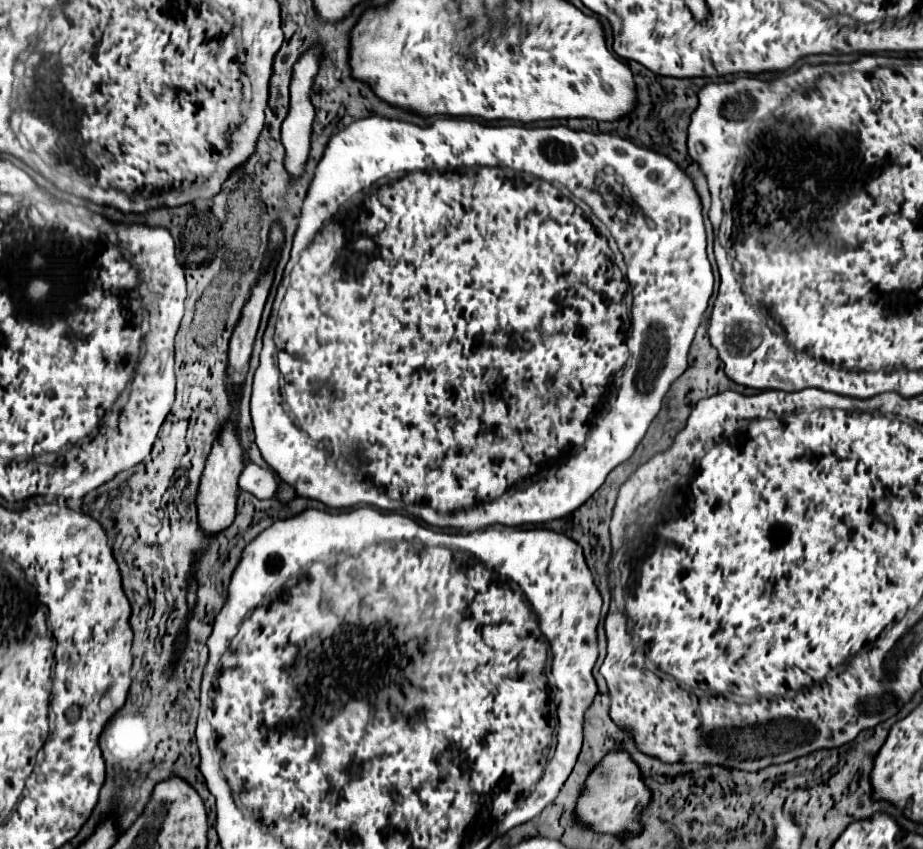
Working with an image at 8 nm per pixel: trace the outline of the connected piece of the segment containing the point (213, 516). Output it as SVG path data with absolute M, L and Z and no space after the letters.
M227 420L225 426L221 428L217 440L213 442L209 456L207 456L207 464L201 474L201 482L199 482L199 494L195 500L199 528L207 536L215 536L217 532L221 532L221 530L229 528L229 524L233 524L235 514L237 514L237 496L239 496L237 478L243 468L245 468L245 452L239 444L235 424L231 420Z

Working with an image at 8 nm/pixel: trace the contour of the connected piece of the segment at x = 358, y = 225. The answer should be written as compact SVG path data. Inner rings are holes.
M369 116L369 118L363 118L363 120L357 120L357 122L353 122L353 124L351 124L351 126L347 126L347 128L345 128L345 130L341 130L341 132L339 132L339 134L335 134L335 136L333 136L333 138L331 138L331 140L329 140L329 144L327 144L327 148L325 148L325 156L323 156L323 158L321 158L321 162L319 162L319 166L317 166L317 170L315 170L315 176L313 176L313 182L311 182L311 186L309 186L309 192L307 192L307 196L305 196L305 202L303 202L303 208L301 208L301 216L299 216L299 226L297 226L297 232L295 232L295 235L294 235L294 239L293 239L293 245L292 245L292 249L291 249L291 253L290 253L290 258L289 258L289 264L287 264L287 268L291 268L291 266L293 266L293 264L295 264L295 262L297 262L297 260L299 260L299 262L297 262L297 264L295 264L295 266L293 266L293 270L291 270L291 274L290 274L290 278L289 278L289 284L288 284L288 285L287 285L287 288L286 288L286 294L285 294L285 295L276 295L276 297L275 297L275 300L274 300L274 303L273 303L273 307L272 307L272 309L273 309L273 310L272 310L272 313L271 313L271 316L270 316L270 318L269 318L269 321L268 321L268 325L267 325L267 328L274 328L274 337L273 337L273 336L265 336L265 338L263 338L263 340L265 340L265 342L263 342L263 350L261 350L261 364L259 364L259 368L257 368L257 372L255 372L255 380L253 380L253 396L251 396L251 418L253 418L253 428L255 428L255 442L257 442L257 446L259 446L259 450L261 450L261 454L263 454L263 458L265 458L265 462L267 462L267 464L269 464L269 466L271 466L271 468L273 468L273 470L275 470L275 472L277 472L277 474L279 474L279 478L281 478L281 480L283 480L283 482L285 482L285 484L289 484L289 486L293 486L293 488L295 488L295 492L297 492L297 496L303 496L303 498L311 498L311 500L319 500L319 502L323 502L323 504L325 504L325 506L329 506L329 508L351 508L351 506L355 506L355 504L369 504L369 506L375 506L375 508L379 508L379 510L403 510L403 512L407 512L407 508L409 508L409 506L421 506L421 510L423 510L423 508L431 508L431 512L429 512L429 514L427 514L427 512L425 512L425 516L423 516L423 512L421 512L421 518L425 518L425 522L427 522L427 524L431 524L431 526L439 526L439 528L461 528L461 530L483 530L483 528L487 528L487 526L493 526L493 524L503 524L503 526L519 526L519 524L543 524L543 522L549 522L549 520L555 520L555 518L563 518L563 516L567 516L567 514L571 514L571 512L573 512L573 510L577 510L577 508L579 508L579 506L581 506L581 504L583 504L583 502L585 502L585 500L589 500L589 496L593 496L593 492L595 492L595 490L597 490L597 488L599 488L599 486L601 486L601 484L603 484L603 482L605 482L605 478L607 478L607 474L609 474L609 472L611 472L611 470L613 470L613 468L615 468L615 466L619 466L619 464L623 464L623 462L625 462L625 460L627 460L627 458L631 458L631 454L633 454L633 452L635 452L635 448L637 448L637 444L639 444L639 442L641 442L641 440L643 440L643 436L645 436L645 432L647 432L647 428L649 428L649 424L651 424L651 420L653 420L653 418L655 418L655 416L657 416L657 412L659 412L659 408L661 408L661 400L663 400L663 396L665 396L665 394L667 394L667 390L669 390L669 386L671 386L671 384L673 384L673 382L675 382L675 380L677 380L677 378L679 378L679 376L681 376L681 374L683 374L683 372L685 372L685 368L687 368L687 352L689 352L689 346L691 346L691 342L693 342L693 338L695 338L695 330L697 330L697 326L699 326L699 324L701 324L701 318L703 318L703 312L705 312L705 310L707 310L707 302L709 302L709 296L711 296L711 294L713 294L713 272L711 272L711 264L709 264L709 260L707 260L707 252L705 252L705 246L707 246L707 240L705 240L705 226L703 226L703 216L701 216L701 200L699 200L699 196L697 196L697 192L695 192L695 188L693 188L693 182L689 182L689 176L685 176L685 172L681 172L681 168L677 168L677 164L675 164L675 162L673 162L673 160L669 160L669 158L667 158L667 156L663 156L663 154L657 154L657 152L653 152L653 150L647 150L647 148L643 148L643 146L637 146L637 144L635 144L635 142L631 142L631 140L625 140L625 138L623 138L623 137L619 137L619 136L617 136L617 135L616 135L616 134L611 134L611 133L601 133L601 132L600 132L600 133L592 133L592 132L575 132L575 130L571 130L571 128L567 128L567 126L553 126L553 128L525 128L525 126L483 126L483 124L479 124L479 122L475 122L475 120L455 120L455 118L439 118L439 120L435 120L435 122L433 122L433 124L429 124L429 126L425 126L425 128L421 128L421 126L415 126L415 124L409 124L409 122L401 122L401 120L387 120L387 118L381 118L381 116ZM483 166L487 166L487 174L477 174L477 172L479 172L479 168L483 168ZM587 204L589 204L589 208L591 208L591 210L593 210L593 214L595 214L595 216L597 216L597 218L599 218L599 220L601 220L601 222L603 222L603 224L605 224L605 226L607 226L607 228L609 228L609 232L611 232L611 236L613 236L613 238L615 238L615 242L617 242L617 246L619 246L619 250L621 250L621 254L623 254L623 260L625 260L625 264L627 264L627 280L629 280L629 284L627 284L627 282L625 282L625 280L623 280L623 274L621 274L621 270L619 270L619 268L617 268L617 264L615 264L615 262L613 262L613 252L611 252L611 248L609 248L609 246L607 246L607 238L603 238L603 236L599 236L599 234L597 234L597 232L595 232L595 230L593 230L593 226L591 226L591 222L589 222L589 220L587 220L587 218L588 218L588 219L589 219L589 215L590 215L590 212L589 212L589 211L588 211L588 210L590 210L590 209L589 209L589 208L584 208L584 207L587 207ZM617 206L625 206L625 208L627 208L627 212L629 212L629 220L627 220L627 224L621 224L621 220L619 220L619 218L615 218L615 210L617 210ZM627 288L631 288L631 292L633 292L633 312L631 312L631 316L633 316L633 328L631 328L631 318L629 318L629 310L627 310L627 304L625 304L625 294L627 294ZM617 380L621 380L621 382L619 382L619 386L617 386L617 398L615 398L615 404L613 404L613 406L611 406L611 408L609 408L609 400L613 400L613 384L615 384L615 382L617 382ZM493 500L497 500L497 506L487 506L487 504L491 504L491 502L493 502Z

